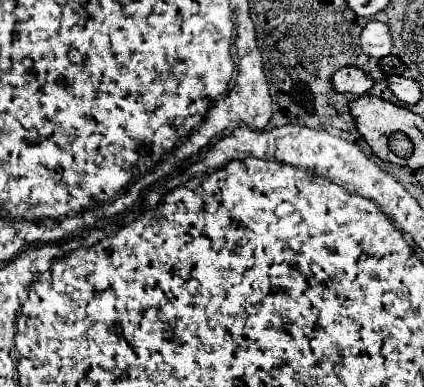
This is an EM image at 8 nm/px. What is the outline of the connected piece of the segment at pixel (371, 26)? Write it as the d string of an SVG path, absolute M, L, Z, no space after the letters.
M367 21L359 33L359 47L365 55L371 55L375 59L389 55L393 43L387 25L379 21Z

